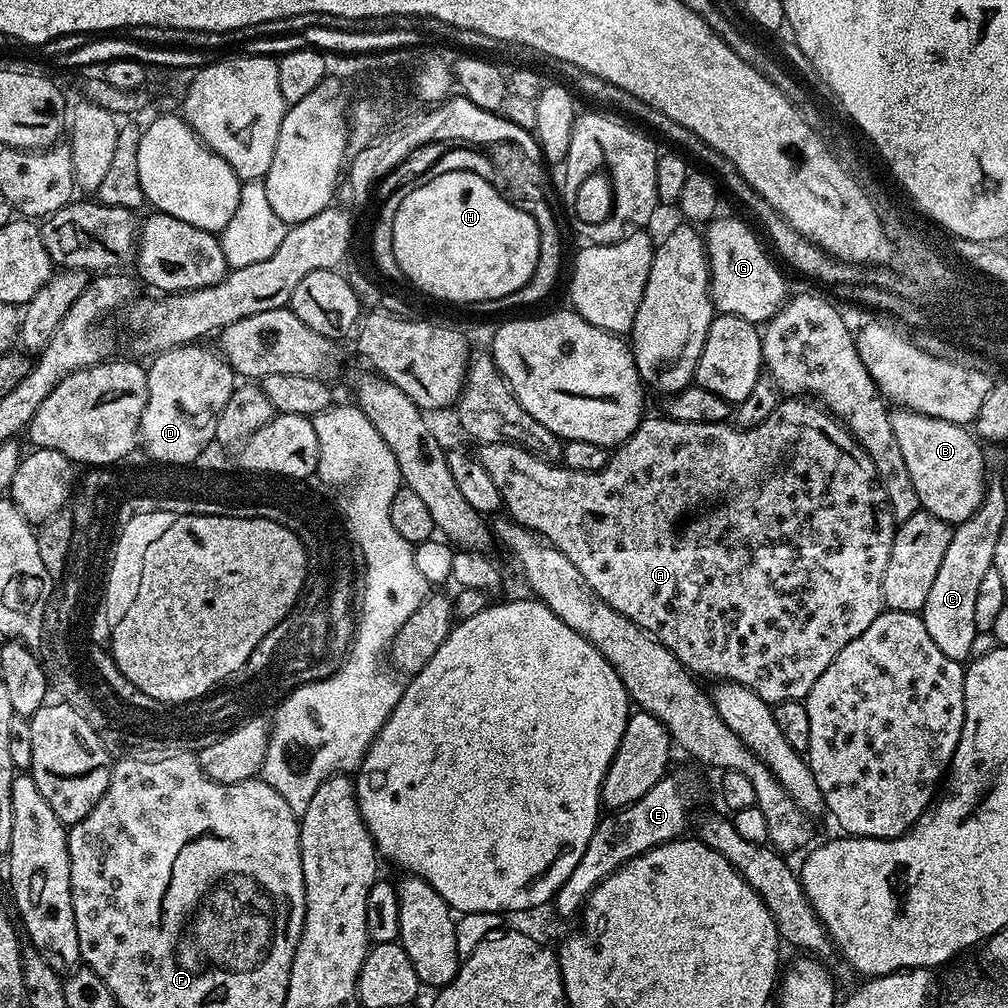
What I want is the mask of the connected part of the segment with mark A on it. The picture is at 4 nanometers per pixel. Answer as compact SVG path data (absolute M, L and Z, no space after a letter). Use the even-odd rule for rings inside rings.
M808 398L781 399L764 422L750 429L728 422L682 422L663 415L651 416L641 420L634 434L630 434L623 444L616 445L606 466L597 472L570 470L559 463L540 460L517 444L481 444L478 458L482 466L486 466L486 474L494 478L494 486L498 486L506 512L508 508L507 515L566 554L582 573L582 578L590 582L598 598L614 606L618 614L626 614L626 618L662 642L662 646L671 650L689 672L700 678L713 676L716 682L746 686L773 706L787 700L804 700L810 694L810 686L814 686L822 670L834 662L842 646L854 642L854 638L858 638L858 634L862 634L884 608L882 574L886 574L886 562L890 562L890 546L897 525L892 519L888 495L880 484L874 462L827 408Z

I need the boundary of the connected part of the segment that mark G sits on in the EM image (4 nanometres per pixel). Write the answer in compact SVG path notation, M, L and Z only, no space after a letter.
M723 216L711 221L703 233L715 311L726 316L746 318L752 324L763 326L784 305L790 289L783 274L776 269L777 261L770 255L767 247L764 249L760 245L751 226L744 220Z

